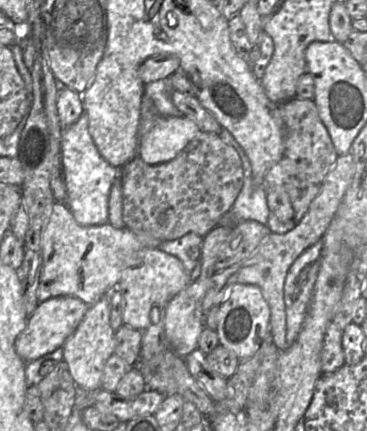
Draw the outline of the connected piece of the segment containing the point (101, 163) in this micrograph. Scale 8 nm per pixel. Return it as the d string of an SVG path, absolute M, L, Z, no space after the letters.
M85 111L69 127L62 129L61 149L67 206L76 222L82 226L102 225L108 222L109 195L120 169L108 163L96 148L89 131L89 118Z

